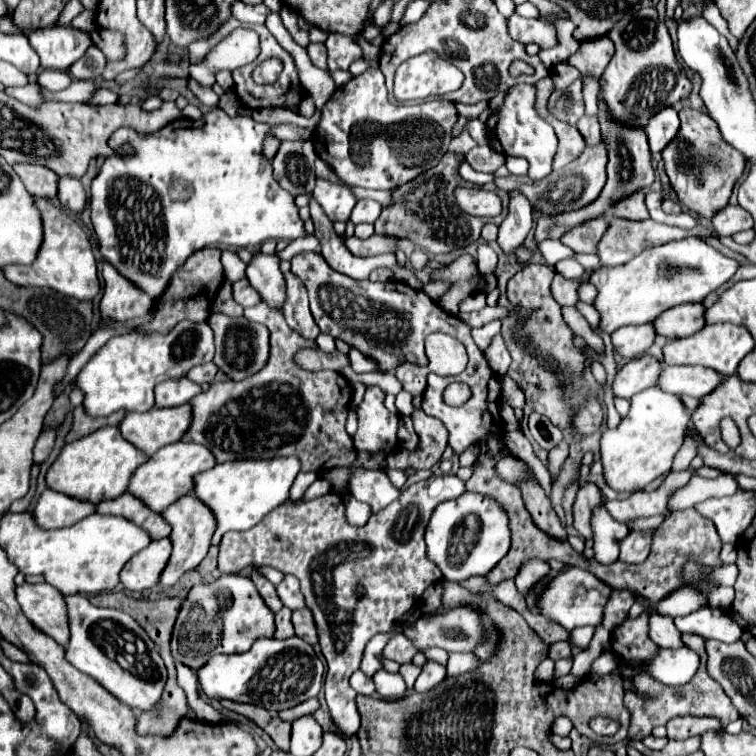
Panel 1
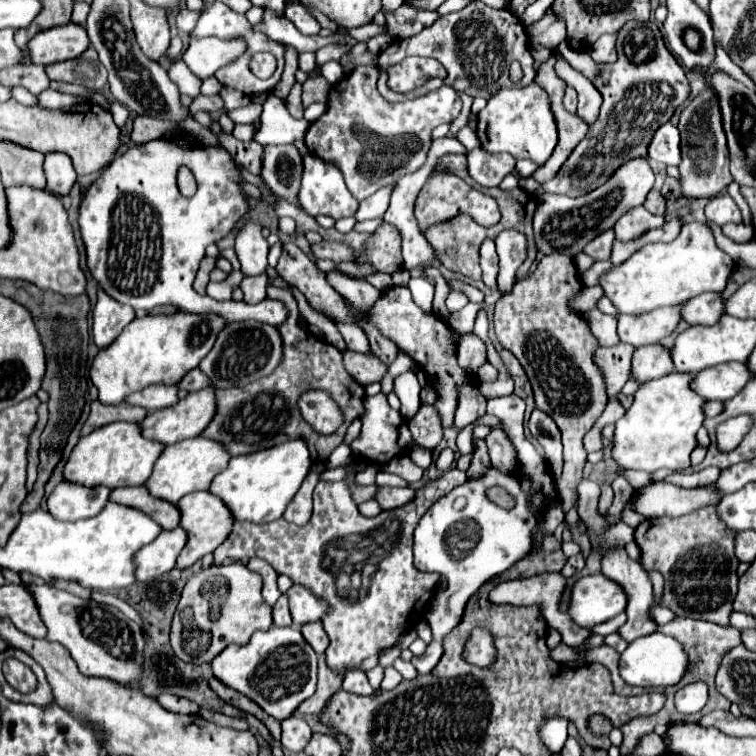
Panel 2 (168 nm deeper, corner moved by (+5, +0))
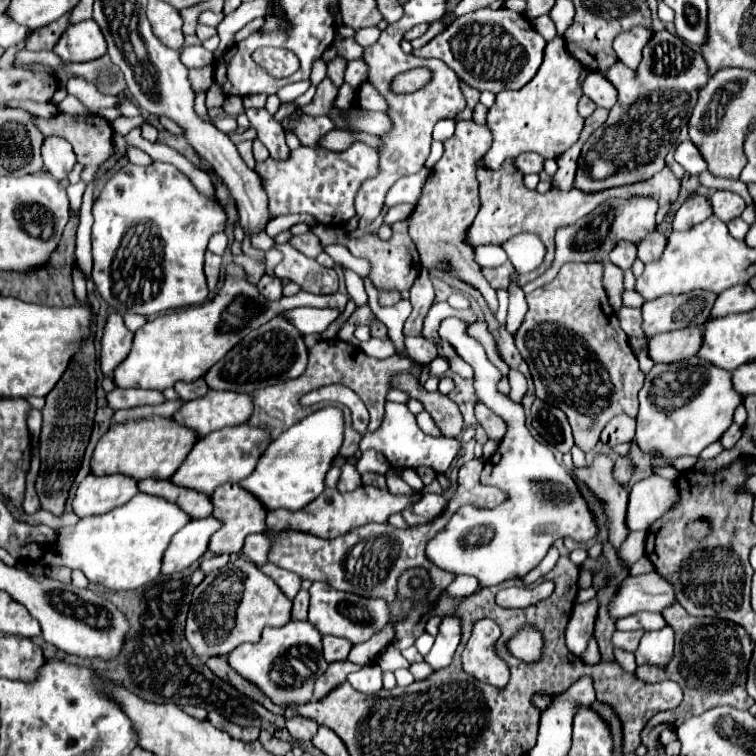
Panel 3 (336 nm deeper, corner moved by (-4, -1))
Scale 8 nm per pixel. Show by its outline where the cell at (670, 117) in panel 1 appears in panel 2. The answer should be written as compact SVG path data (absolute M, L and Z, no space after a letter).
M665 123L655 133L655 139L649 147L649 159L665 163L665 165L679 165L681 163L681 149L679 149L679 131L675 125Z

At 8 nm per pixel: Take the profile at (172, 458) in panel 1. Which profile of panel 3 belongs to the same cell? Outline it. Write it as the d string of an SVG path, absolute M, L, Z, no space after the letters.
M248 424L222 428L218 432L212 432L196 440L186 460L180 464L180 468L170 478L170 482L182 488L192 488L204 494L212 494L212 490L220 484L240 482L242 478L246 478L256 466L256 460L266 450L266 446L268 446L268 434L260 428L250 428Z

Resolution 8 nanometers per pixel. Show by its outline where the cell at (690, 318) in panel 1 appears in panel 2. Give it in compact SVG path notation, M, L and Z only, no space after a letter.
M703 293L695 299L689 299L683 307L683 321L689 325L715 325L721 319L725 301L721 293Z

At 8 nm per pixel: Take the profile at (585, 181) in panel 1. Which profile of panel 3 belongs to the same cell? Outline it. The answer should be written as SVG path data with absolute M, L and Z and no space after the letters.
M658 30L652 34L652 40L644 46L642 60L636 70L630 70L622 62L616 62L612 64L612 68L608 68L608 72L604 72L604 78L618 90L618 104L624 110L624 118L618 124L606 122L586 140L574 180L574 186L582 192L602 192L606 188L644 182L652 178L656 172L660 172L664 168L666 154L678 140L680 128L686 126L696 106L698 90L706 84L710 76L706 72L706 62L700 52L694 52L688 46L684 46L684 42L668 30Z

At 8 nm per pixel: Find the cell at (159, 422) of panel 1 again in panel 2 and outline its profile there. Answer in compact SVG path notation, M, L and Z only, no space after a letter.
M205 387L203 391L195 391L195 393L185 395L183 399L179 399L171 407L151 411L141 423L143 437L155 439L155 441L159 441L163 445L171 445L171 443L177 443L177 441L183 441L183 439L189 439L189 437L197 437L197 435L201 435L205 431L205 427L211 423L215 413L217 413L215 387Z

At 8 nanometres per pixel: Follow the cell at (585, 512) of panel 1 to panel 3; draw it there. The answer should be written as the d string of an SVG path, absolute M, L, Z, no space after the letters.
M572 262L572 264L564 264L564 266L560 268L558 276L556 276L550 284L546 284L546 286L542 286L542 288L534 290L534 292L530 292L530 294L526 294L526 302L528 302L528 312L526 312L526 316L524 316L524 324L520 324L520 328L516 330L514 342L516 342L518 352L522 354L522 358L526 360L526 364L530 366L530 374L532 374L534 388L536 388L536 398L544 400L546 404L552 404L552 406L560 408L560 410L568 416L570 426L572 426L572 432L574 432L574 444L576 444L584 454L588 454L588 452L592 452L594 446L598 444L600 432L602 432L602 428L606 426L606 422L610 422L610 420L612 420L614 416L618 416L618 414L628 414L628 416L632 416L632 418L636 416L636 412L638 412L638 392L640 392L640 388L642 388L642 384L644 384L644 374L640 372L638 360L636 360L636 356L634 356L632 350L630 350L628 336L622 332L622 328L620 328L620 324L618 324L618 318L616 318L614 310L610 308L608 298L606 298L606 292L604 292L604 288L602 288L602 264L598 264L598 262Z

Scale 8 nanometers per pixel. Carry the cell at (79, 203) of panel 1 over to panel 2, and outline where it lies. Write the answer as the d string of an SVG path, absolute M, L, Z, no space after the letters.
M61 153L45 155L43 171L47 179L47 189L55 195L67 195L77 179L69 155L61 155Z

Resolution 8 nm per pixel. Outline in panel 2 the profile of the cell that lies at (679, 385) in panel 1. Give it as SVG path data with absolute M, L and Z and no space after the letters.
M731 361L697 373L695 391L699 391L699 395L707 395L707 399L727 401L735 397L751 379L753 373L749 371L747 363Z

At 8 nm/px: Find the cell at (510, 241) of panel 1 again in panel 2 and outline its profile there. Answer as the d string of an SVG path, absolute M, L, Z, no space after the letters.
M501 231L495 237L499 253L499 291L501 295L511 293L515 285L515 273L519 265L527 259L527 237L519 231Z

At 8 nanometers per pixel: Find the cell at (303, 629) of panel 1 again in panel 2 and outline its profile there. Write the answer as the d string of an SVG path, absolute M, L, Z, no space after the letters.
M307 623L307 627L301 627L301 633L307 639L307 643L315 649L317 655L323 655L325 649L329 647L329 637L321 623L311 623L311 625Z

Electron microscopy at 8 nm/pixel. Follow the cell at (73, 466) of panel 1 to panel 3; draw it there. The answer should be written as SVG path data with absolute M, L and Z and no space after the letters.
M148 418L148 420L132 420L126 424L112 424L110 430L98 440L92 460L90 460L90 472L96 476L104 474L122 474L122 476L134 476L134 480L144 478L156 478L156 480L168 480L180 462L186 458L188 450L194 446L198 436L184 428L170 418Z

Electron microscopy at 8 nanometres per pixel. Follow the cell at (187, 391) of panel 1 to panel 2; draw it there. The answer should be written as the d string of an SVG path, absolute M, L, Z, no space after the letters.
M145 387L143 391L131 393L125 397L125 403L131 405L139 405L145 407L147 411L155 411L155 409L163 409L163 407L171 407L171 403L177 403L177 387Z

